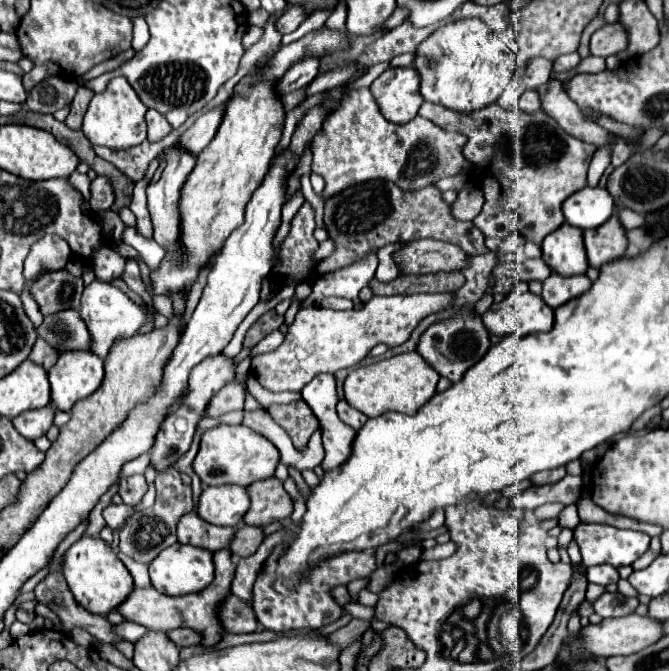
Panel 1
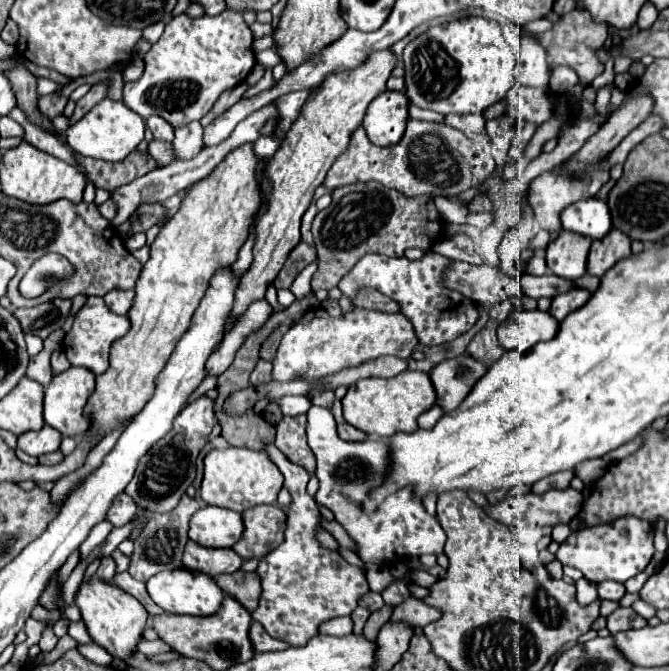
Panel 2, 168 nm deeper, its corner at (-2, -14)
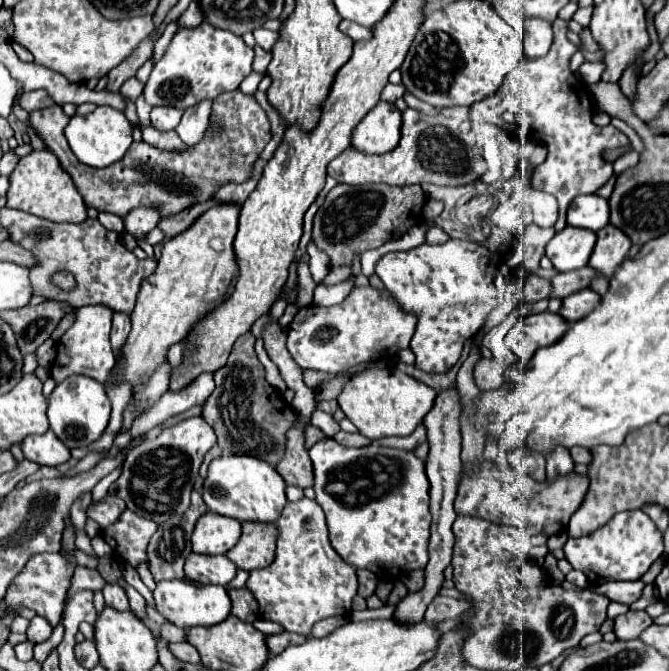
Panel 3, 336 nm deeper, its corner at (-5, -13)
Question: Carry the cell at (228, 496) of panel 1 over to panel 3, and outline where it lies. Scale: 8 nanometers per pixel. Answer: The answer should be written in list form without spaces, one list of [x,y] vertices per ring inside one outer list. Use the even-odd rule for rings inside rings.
[[[205,513],[205,517],[197,521],[197,529],[193,531],[191,537],[193,553],[225,555],[231,547],[235,547],[239,535],[241,535],[241,523],[237,523],[235,519]]]

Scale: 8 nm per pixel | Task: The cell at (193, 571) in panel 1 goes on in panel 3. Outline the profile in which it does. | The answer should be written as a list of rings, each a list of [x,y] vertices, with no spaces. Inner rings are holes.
[[[177,579],[177,581],[161,581],[157,583],[157,589],[153,591],[157,611],[173,625],[181,629],[191,627],[211,627],[229,617],[231,611],[231,599],[221,585],[193,585],[193,581]]]

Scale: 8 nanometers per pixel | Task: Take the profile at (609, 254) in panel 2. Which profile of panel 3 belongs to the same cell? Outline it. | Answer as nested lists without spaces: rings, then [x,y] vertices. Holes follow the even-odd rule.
[[[605,225],[597,231],[597,245],[589,259],[589,265],[597,269],[605,279],[611,279],[615,269],[625,261],[631,241],[621,229],[613,225]]]

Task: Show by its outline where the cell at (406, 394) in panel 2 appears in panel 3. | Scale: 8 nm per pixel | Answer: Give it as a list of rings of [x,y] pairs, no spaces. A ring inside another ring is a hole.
[[[365,369],[345,383],[341,393],[337,395],[337,403],[361,435],[369,439],[381,439],[391,435],[411,435],[433,407],[435,397],[437,393],[431,387],[397,369]]]

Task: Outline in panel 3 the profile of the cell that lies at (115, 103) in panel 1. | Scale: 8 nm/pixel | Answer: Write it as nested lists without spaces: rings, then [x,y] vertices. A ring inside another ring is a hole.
[[[97,107],[89,115],[75,115],[65,127],[65,139],[69,143],[71,153],[77,157],[79,163],[87,167],[103,169],[125,155],[125,151],[133,143],[131,131],[133,131],[133,125],[127,121],[127,117],[121,111],[113,107]]]

